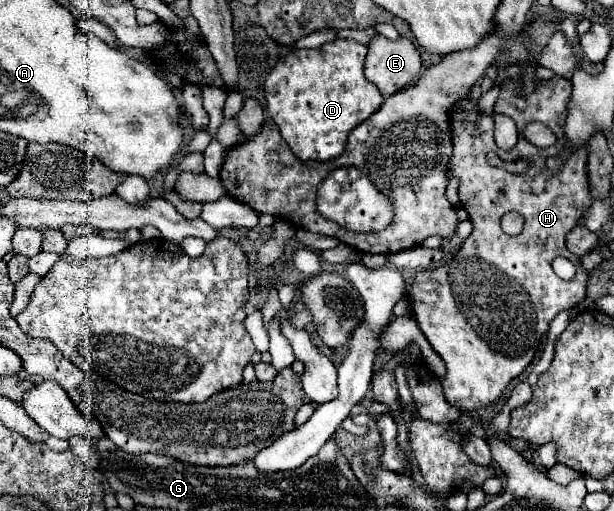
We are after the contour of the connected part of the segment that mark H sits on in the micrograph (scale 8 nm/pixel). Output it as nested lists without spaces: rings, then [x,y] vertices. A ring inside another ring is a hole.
[[[517,77],[501,85],[491,115],[481,113],[473,99],[459,101],[449,113],[453,155],[447,171],[459,179],[461,207],[469,213],[473,231],[451,261],[437,269],[419,271],[407,291],[413,319],[445,361],[447,373],[443,377],[443,391],[445,399],[455,407],[473,411],[495,403],[507,383],[521,375],[531,363],[555,315],[573,309],[585,297],[589,271],[581,265],[581,259],[565,247],[567,233],[583,225],[583,215],[591,207],[587,145],[581,145],[571,157],[563,157],[571,89],[569,79],[557,77],[557,83],[535,79],[533,93],[519,95],[523,93],[523,79]],[[497,113],[509,115],[517,123],[519,141],[511,151],[503,151],[495,145],[493,115]],[[533,121],[547,125],[557,135],[557,145],[541,149],[529,143],[521,131]],[[489,151],[495,151],[503,161],[517,161],[519,155],[531,155],[531,163],[535,165],[523,175],[513,175],[505,169],[491,167],[485,159]],[[549,155],[557,155],[563,161],[555,175],[545,165]],[[509,211],[517,211],[525,217],[525,227],[517,237],[505,235],[499,225],[501,217]],[[557,255],[575,263],[575,279],[563,281],[553,273],[551,263]]]

